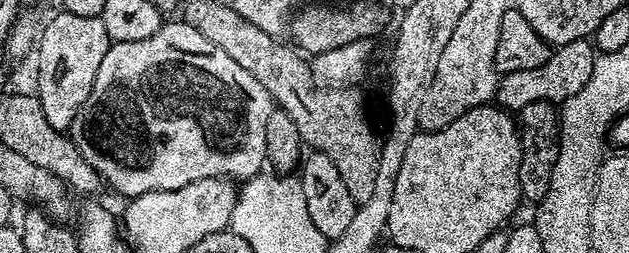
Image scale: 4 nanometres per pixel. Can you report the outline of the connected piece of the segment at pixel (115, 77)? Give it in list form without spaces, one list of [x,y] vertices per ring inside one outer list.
[[[181,21],[163,22],[162,27],[152,37],[144,37],[144,41],[124,41],[123,43],[111,42],[108,53],[104,53],[104,61],[100,61],[100,69],[96,72],[96,85],[92,85],[92,93],[88,101],[76,113],[68,132],[74,140],[76,149],[96,169],[107,184],[111,183],[120,194],[125,197],[143,195],[153,191],[171,191],[184,189],[184,185],[192,185],[192,181],[201,179],[224,179],[229,177],[234,181],[245,181],[259,174],[267,162],[265,151],[265,125],[272,108],[272,100],[268,89],[244,69],[244,65],[236,65],[220,45],[212,45],[212,41],[205,39],[201,33],[196,33],[192,25]]]

